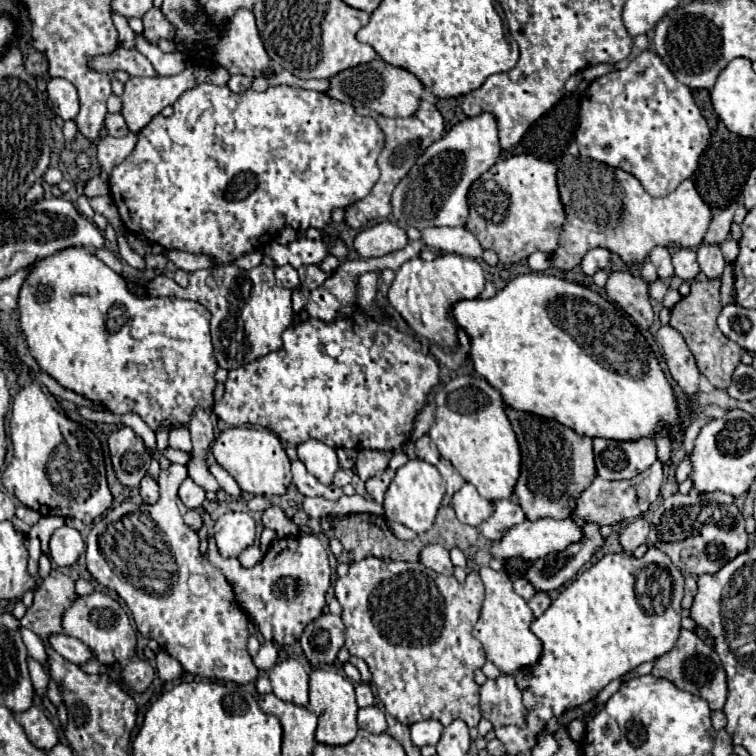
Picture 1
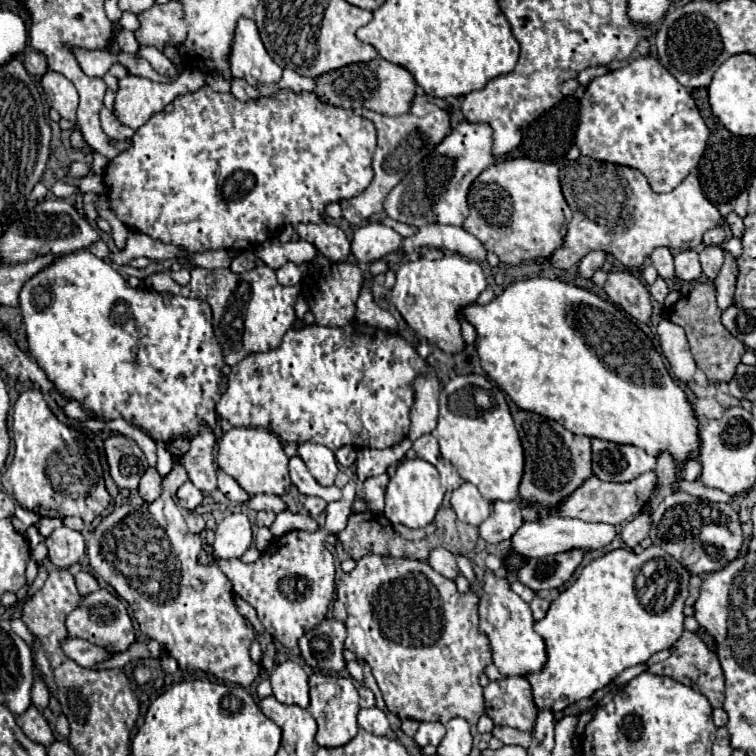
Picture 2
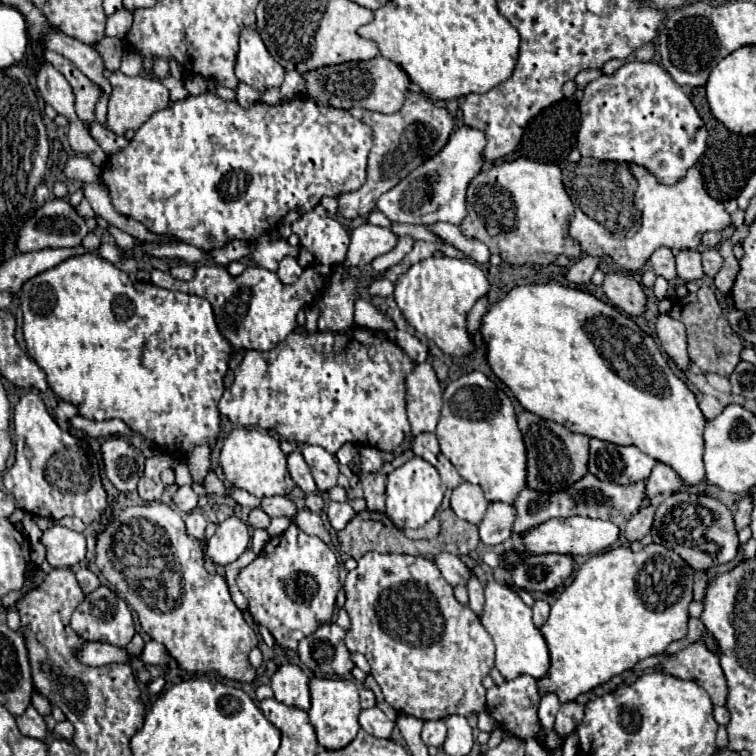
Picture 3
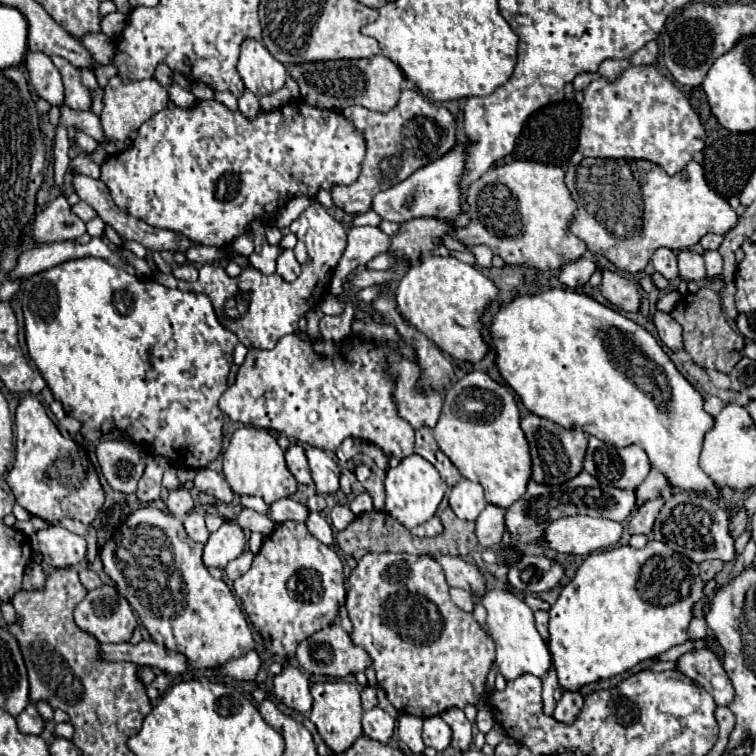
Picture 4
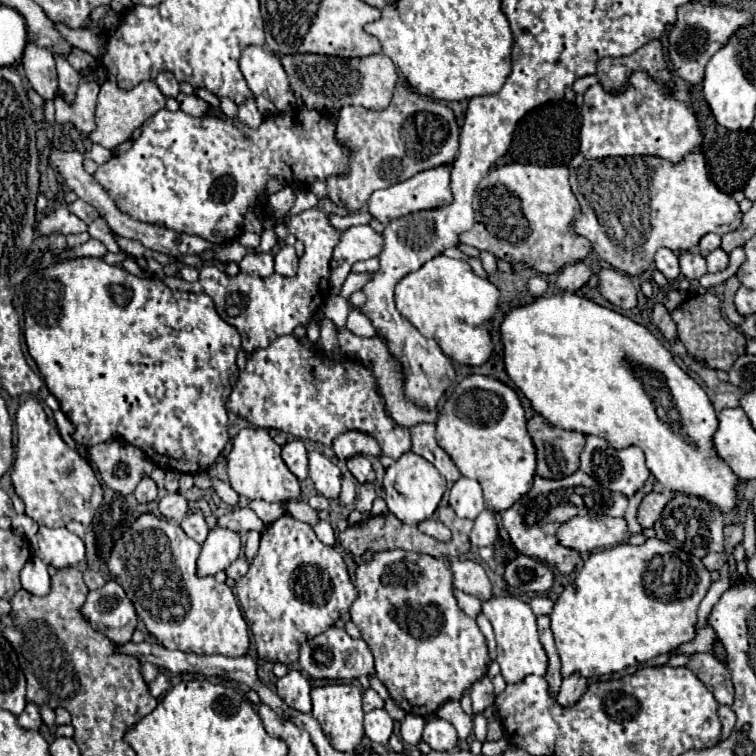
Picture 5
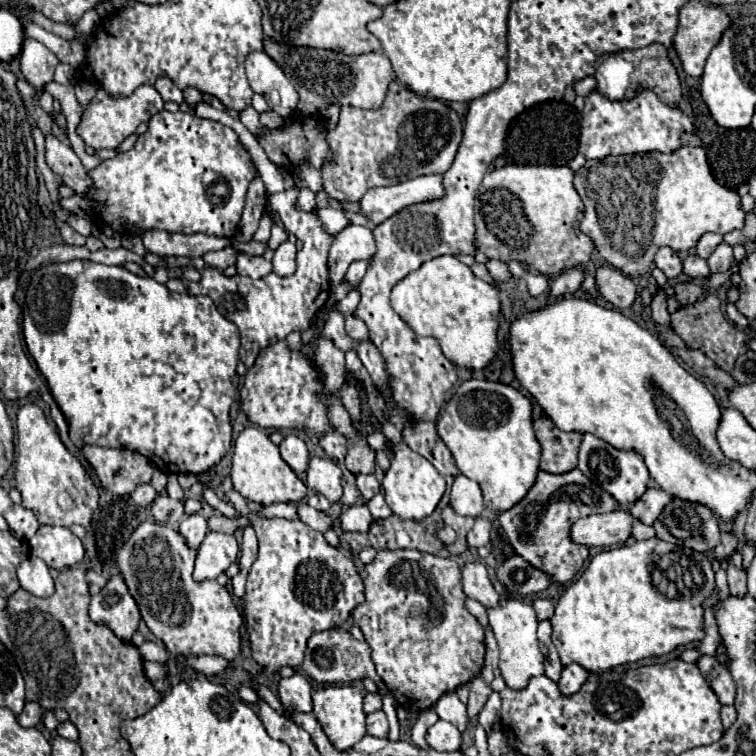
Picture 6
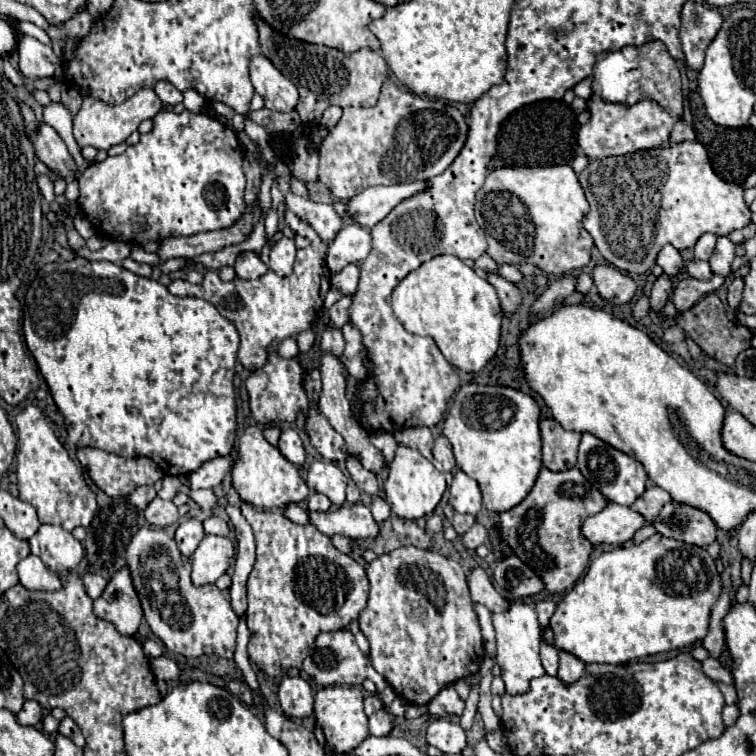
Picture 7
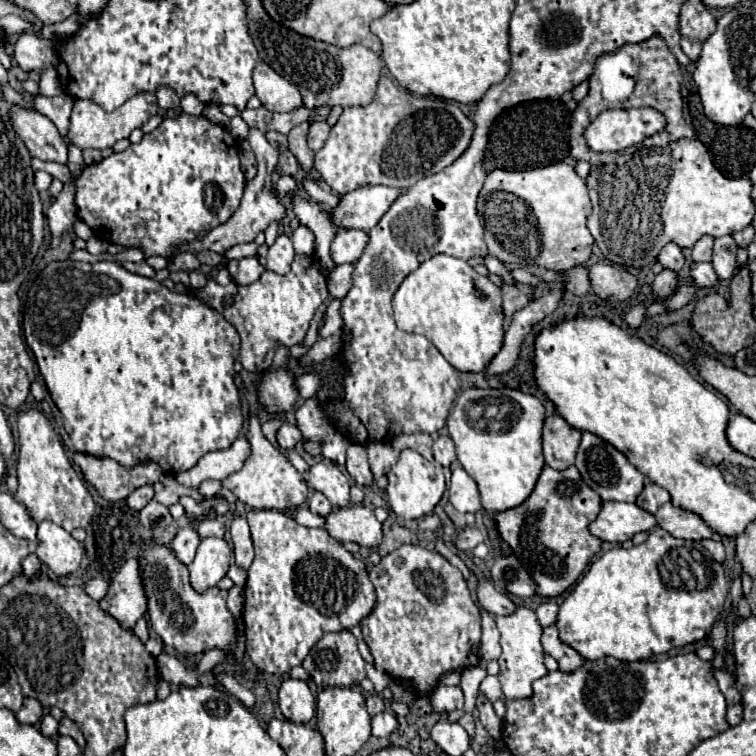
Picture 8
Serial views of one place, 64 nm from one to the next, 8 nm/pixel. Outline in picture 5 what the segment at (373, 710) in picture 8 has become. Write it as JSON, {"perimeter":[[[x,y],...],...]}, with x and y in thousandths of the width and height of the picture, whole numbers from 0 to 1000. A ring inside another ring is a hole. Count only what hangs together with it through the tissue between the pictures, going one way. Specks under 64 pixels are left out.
{"perimeter":[[[492,910],[481,913],[481,918],[479,918],[479,937],[481,937],[481,942],[489,942],[489,939],[505,937],[505,934],[508,934],[508,926],[500,921],[497,913],[492,913]]]}

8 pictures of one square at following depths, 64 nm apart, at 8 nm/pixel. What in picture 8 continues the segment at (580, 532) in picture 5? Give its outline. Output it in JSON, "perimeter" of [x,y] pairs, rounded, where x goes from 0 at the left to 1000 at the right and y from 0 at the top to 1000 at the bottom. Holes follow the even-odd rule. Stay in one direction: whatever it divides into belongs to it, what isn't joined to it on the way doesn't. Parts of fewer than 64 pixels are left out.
{"perimeter":[[[799,664],[791,685],[780,690],[778,701],[796,717],[828,717],[841,704],[862,701],[868,696],[868,685],[841,667],[825,664]]]}

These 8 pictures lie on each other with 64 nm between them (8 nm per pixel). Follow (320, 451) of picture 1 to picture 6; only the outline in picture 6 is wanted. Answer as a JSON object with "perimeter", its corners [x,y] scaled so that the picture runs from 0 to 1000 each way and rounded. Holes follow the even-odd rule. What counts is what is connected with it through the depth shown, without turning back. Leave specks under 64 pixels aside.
{"perimeter":[[[410,606],[405,622],[407,646],[429,653],[437,664],[447,664],[452,659],[452,622],[434,606]]]}

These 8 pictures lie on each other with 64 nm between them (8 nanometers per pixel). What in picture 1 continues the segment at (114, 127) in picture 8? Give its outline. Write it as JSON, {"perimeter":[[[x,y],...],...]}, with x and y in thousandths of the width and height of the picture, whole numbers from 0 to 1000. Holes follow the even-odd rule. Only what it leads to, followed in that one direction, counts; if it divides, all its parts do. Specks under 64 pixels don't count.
{"perimeter":[[[259,85],[259,87],[251,87],[246,90],[243,95],[238,98],[230,98],[230,101],[201,101],[201,103],[172,103],[167,111],[164,111],[164,127],[161,127],[161,153],[172,169],[172,175],[183,177],[188,169],[196,167],[196,161],[212,151],[220,140],[228,140],[246,119],[257,116],[259,111],[267,111],[272,106],[272,90]]]}

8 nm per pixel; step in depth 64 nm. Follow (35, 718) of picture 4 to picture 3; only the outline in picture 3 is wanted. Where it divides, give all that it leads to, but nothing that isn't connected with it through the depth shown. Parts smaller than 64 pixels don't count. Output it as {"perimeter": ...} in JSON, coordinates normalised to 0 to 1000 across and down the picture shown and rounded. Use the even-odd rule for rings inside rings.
{"perimeter":[[[37,934],[34,942],[29,947],[21,950],[24,955],[24,963],[32,974],[40,974],[40,976],[48,976],[48,979],[61,979],[61,971],[63,971],[63,963],[61,963],[61,955],[58,950],[48,942],[45,934]]]}

